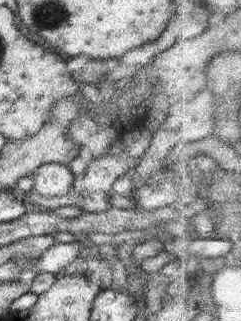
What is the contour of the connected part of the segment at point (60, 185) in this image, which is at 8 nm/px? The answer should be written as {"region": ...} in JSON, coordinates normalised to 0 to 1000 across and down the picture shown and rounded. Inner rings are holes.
{"region":[[[195,508],[195,514],[166,514],[137,555],[137,598],[191,620],[220,614],[253,614],[282,604],[303,583],[311,545],[282,523],[274,511]]]}

